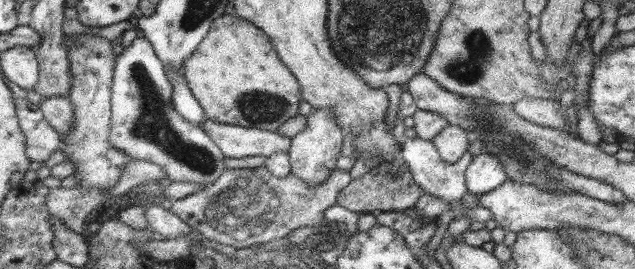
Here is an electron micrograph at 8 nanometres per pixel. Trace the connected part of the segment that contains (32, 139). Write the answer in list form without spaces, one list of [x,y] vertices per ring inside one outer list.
[[[18,99],[18,116],[27,140],[27,156],[44,164],[62,146],[62,136],[44,118],[40,106]]]

